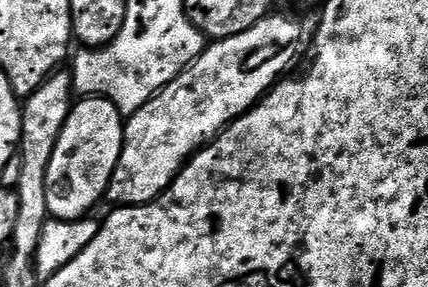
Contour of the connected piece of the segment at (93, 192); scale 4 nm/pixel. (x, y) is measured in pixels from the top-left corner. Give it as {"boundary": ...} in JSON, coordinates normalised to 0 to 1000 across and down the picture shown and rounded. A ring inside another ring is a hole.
{"boundary":[[[192,338],[159,401],[159,429],[150,429],[150,456],[140,456],[140,484],[131,484],[131,526],[121,526],[121,568],[112,568],[112,735],[119,760],[138,770],[180,770],[199,760],[201,742],[231,697],[248,683],[248,655],[262,624],[262,596],[271,596],[271,568],[285,523],[285,453],[290,411],[278,380],[241,338]]]}

